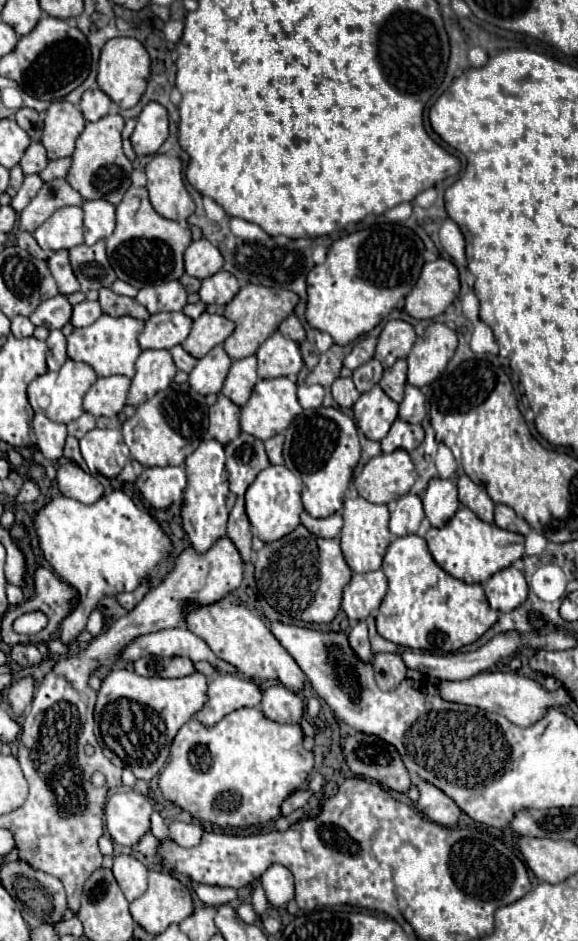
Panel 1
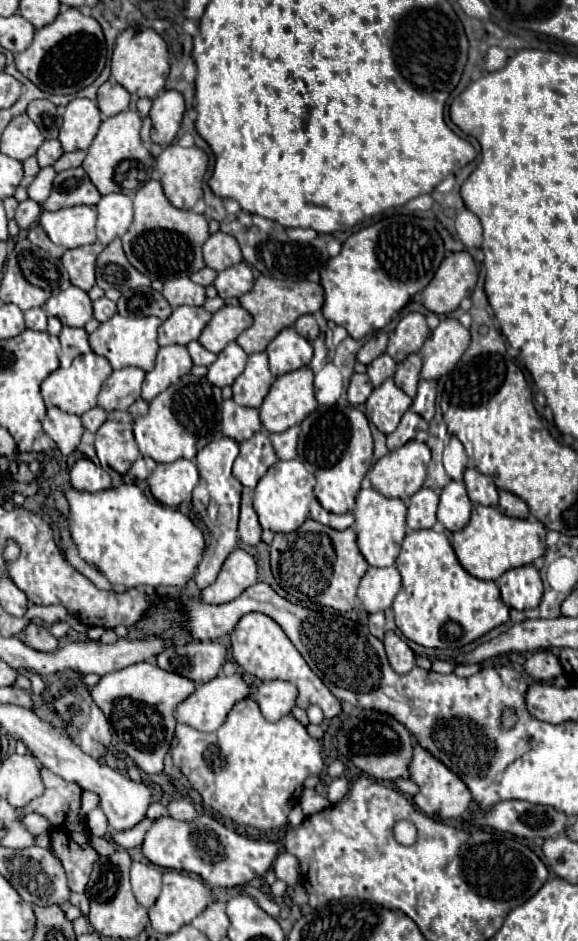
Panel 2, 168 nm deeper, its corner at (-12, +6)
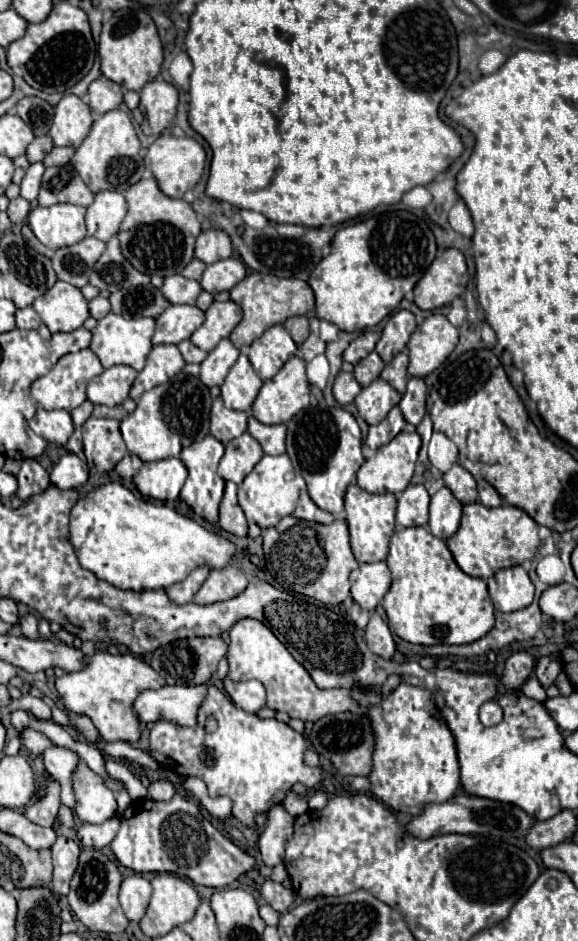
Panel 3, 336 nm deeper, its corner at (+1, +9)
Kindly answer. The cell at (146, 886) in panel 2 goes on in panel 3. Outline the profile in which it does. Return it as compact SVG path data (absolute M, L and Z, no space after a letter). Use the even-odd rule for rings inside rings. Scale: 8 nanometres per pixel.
M136 872L124 876L120 886L120 904L132 922L140 922L140 918L144 916L150 894L152 894L152 886L148 878Z

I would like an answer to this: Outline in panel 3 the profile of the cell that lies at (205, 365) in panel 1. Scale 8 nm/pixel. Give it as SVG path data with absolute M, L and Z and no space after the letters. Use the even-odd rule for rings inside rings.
M228 338L220 340L218 346L212 352L208 352L206 360L200 364L200 380L208 388L220 386L238 356L240 356L240 350L234 348L234 344Z

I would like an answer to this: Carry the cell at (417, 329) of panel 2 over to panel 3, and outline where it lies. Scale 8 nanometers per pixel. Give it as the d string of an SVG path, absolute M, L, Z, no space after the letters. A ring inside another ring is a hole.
M410 310L394 312L388 318L388 322L382 330L382 336L376 344L376 352L380 354L380 358L384 362L390 362L398 352L402 352L406 348L414 330L416 330L416 320Z

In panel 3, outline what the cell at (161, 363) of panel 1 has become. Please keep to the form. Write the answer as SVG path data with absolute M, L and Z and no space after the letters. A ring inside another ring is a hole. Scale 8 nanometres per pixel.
M160 344L160 346L152 346L148 358L146 358L146 366L142 372L138 372L132 390L130 390L130 398L138 400L142 396L142 392L164 384L168 378L176 376L182 368L184 368L184 358L178 350L178 346L174 344Z

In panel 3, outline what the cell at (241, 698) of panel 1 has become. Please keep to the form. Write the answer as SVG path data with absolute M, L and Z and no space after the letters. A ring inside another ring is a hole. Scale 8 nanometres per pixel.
M162 686L160 690L146 690L138 696L134 708L142 722L176 722L178 726L194 726L200 702L208 686Z

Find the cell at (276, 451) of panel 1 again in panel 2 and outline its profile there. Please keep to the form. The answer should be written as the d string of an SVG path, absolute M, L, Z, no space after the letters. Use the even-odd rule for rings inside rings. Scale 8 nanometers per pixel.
M291 427L283 433L271 433L269 439L277 451L279 459L295 459L297 457L297 437L299 437L299 427Z

